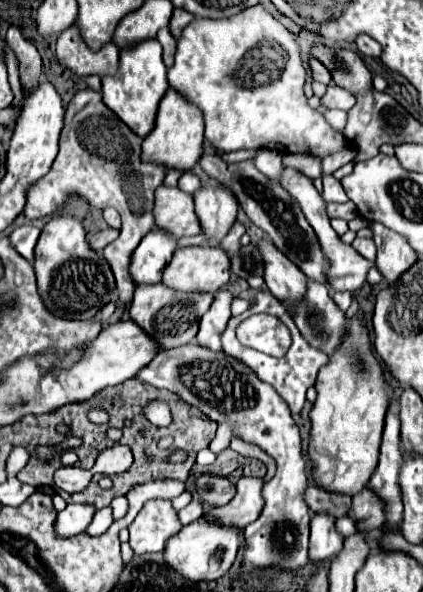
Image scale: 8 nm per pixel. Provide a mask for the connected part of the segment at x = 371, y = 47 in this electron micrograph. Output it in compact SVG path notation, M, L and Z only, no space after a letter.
M359 35L355 45L357 45L359 53L363 53L367 57L379 57L381 55L381 45L375 39L371 39L369 35Z

